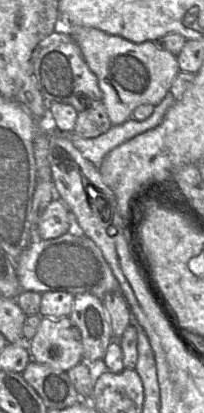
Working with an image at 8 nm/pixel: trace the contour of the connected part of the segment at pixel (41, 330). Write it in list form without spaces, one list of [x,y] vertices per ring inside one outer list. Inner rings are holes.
[[[42,317],[28,349],[32,360],[66,372],[83,359],[81,333],[70,317]],[[53,346],[59,349],[57,357],[50,356]]]

